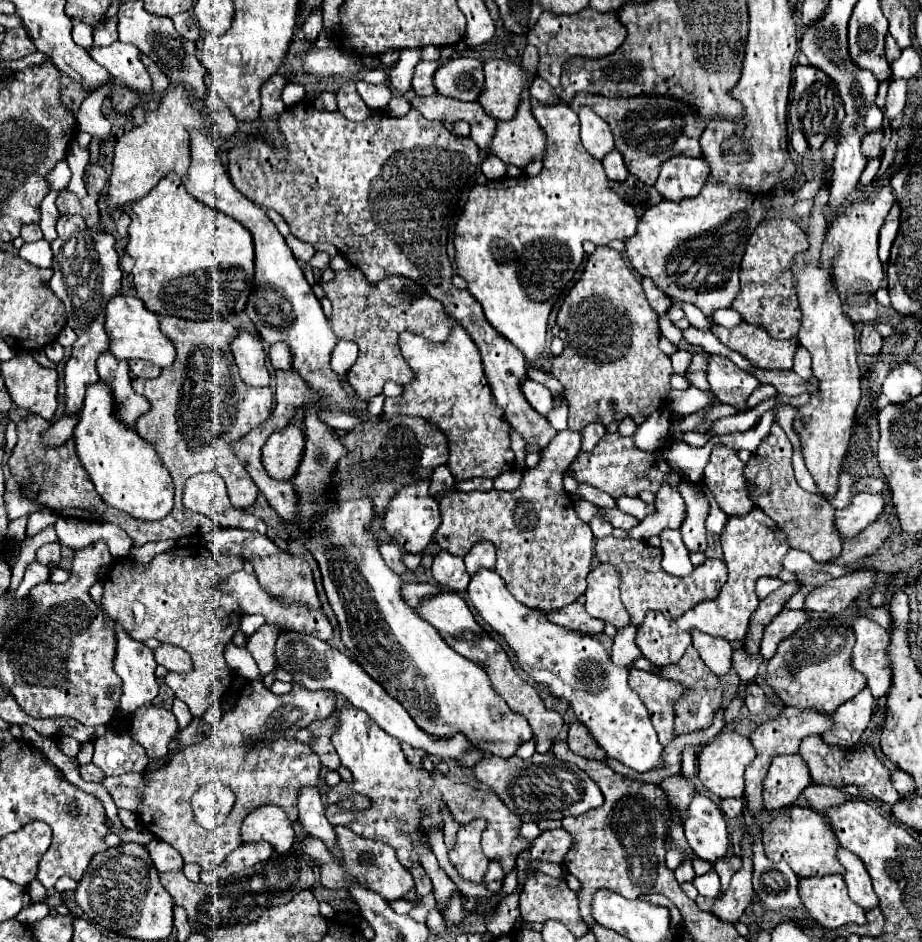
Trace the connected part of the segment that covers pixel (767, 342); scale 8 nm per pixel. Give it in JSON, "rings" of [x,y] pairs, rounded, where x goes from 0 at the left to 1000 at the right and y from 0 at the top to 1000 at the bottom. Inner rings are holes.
{"rings":[[[805,342],[796,349],[787,349],[781,345],[772,345],[770,351],[792,370],[811,379],[818,390],[824,392],[859,392],[859,379],[866,370],[863,360],[844,362],[829,351],[829,347],[820,347]]]}

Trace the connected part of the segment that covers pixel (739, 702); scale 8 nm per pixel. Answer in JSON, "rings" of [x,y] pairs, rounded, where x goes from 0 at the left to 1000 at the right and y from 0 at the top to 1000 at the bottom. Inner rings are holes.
{"rings":[[[799,740],[798,743],[791,747],[786,758],[786,771],[790,771],[792,768],[796,768],[798,765],[806,748],[807,744],[803,740]]]}

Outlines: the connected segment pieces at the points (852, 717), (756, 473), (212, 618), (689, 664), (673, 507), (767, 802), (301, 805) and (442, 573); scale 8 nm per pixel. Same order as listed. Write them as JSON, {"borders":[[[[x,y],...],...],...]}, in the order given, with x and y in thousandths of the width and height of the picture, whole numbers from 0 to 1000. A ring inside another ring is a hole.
{"borders":[[[[939,729],[920,746],[907,753],[905,772],[894,778],[894,787],[900,791],[911,791],[911,793],[928,791],[944,768],[946,751],[948,751],[948,740]]],[[[839,449],[835,455],[835,462],[822,472],[813,489],[809,492],[807,504],[809,508],[820,513],[820,519],[816,523],[818,534],[839,551],[844,559],[850,562],[857,581],[876,585],[885,596],[905,596],[913,585],[913,570],[911,564],[907,564],[905,545],[907,540],[889,525],[879,525],[872,519],[866,517],[859,500],[859,472],[852,464],[852,460]]],[[[204,579],[174,587],[161,600],[124,593],[115,610],[111,644],[143,678],[167,676],[206,693],[210,710],[202,717],[182,714],[178,723],[215,763],[223,759],[228,748],[241,742],[254,723],[243,702],[243,687],[258,670],[262,651],[256,638],[243,632],[234,619],[258,604],[262,604],[260,591],[230,589],[221,579]]],[[[748,689],[742,693],[742,697],[731,704],[731,706],[722,706],[716,714],[722,721],[733,721],[740,723],[744,729],[751,729],[751,734],[738,742],[733,746],[733,778],[748,778],[748,776],[757,776],[757,774],[768,774],[774,761],[774,755],[779,753],[779,748],[783,746],[783,727],[779,723],[779,719],[766,708],[766,704],[759,700],[755,689]]],[[[727,515],[716,517],[716,521],[711,523],[709,538],[711,538],[709,545],[701,547],[688,562],[683,562],[685,572],[701,574],[709,568],[716,568],[716,564],[725,559],[735,562],[740,557],[740,551],[744,547],[744,536],[733,517]]],[[[844,801],[829,827],[829,859],[855,857],[879,833],[876,810],[863,801]]],[[[345,833],[338,835],[325,835],[323,842],[323,872],[332,880],[334,886],[345,889],[360,910],[373,920],[373,908],[369,906],[364,882],[360,874],[354,869],[354,852],[351,852],[351,842],[347,840]]],[[[477,585],[471,591],[469,598],[469,613],[490,627],[503,627],[508,623],[508,606],[503,602],[503,596],[495,589],[488,589],[486,585]]]]}

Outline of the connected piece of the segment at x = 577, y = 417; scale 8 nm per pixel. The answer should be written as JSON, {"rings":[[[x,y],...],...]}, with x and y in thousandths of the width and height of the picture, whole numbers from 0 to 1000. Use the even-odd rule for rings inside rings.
{"rings":[[[649,260],[646,266],[638,271],[638,279],[629,298],[618,307],[612,324],[605,330],[607,360],[612,362],[612,373],[610,377],[601,379],[599,398],[612,409],[612,421],[618,430],[618,455],[631,455],[642,447],[659,451],[664,447],[675,447],[679,441],[694,449],[703,443],[705,436],[720,430],[729,413],[727,398],[731,394],[727,387],[727,379],[720,377],[714,368],[716,349],[711,337],[711,330],[703,326],[698,307],[690,292],[683,288],[677,273],[659,260]]]}

